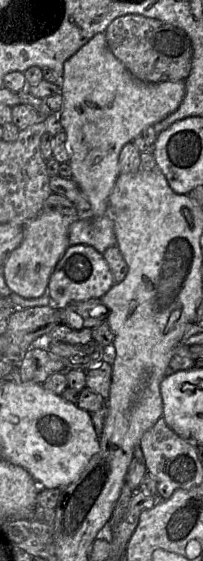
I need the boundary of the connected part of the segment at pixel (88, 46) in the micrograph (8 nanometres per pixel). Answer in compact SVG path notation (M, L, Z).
M102 32L94 35L66 60L61 77L61 93L63 105L59 116L68 139L71 178L90 203L90 209L78 212L78 218L107 215L109 197L120 175L119 156L123 146L140 136L145 128L160 122L179 108L185 96L185 82L147 83L135 78L111 52L105 32Z

